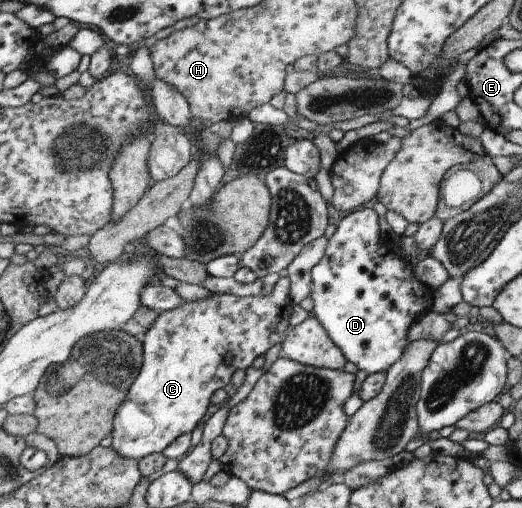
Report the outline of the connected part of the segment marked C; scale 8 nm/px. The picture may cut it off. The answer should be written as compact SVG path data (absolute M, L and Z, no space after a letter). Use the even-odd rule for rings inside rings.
M290 276L279 277L277 283L273 286L271 293L250 295L247 297L238 296L232 293L213 293L209 297L195 301L184 301L180 303L176 308L166 309L159 314L155 325L148 329L143 338L144 356L143 365L138 375L138 378L134 381L132 388L129 390L127 399L124 400L122 406L119 408L118 414L114 420L114 430L112 434L112 446L119 452L123 457L129 459L143 459L145 456L162 453L166 450L172 442L174 442L181 434L191 433L192 430L196 430L196 426L204 420L204 416L208 414L208 408L214 393L220 389L229 389L232 382L232 376L234 372L241 368L246 370L252 366L252 362L256 358L266 354L270 348L274 348L276 344L281 344L287 337L287 334L291 330L291 316L292 316L292 303L294 302L291 297L291 278ZM233 352L235 357L231 360L231 363L226 362L226 353Z

